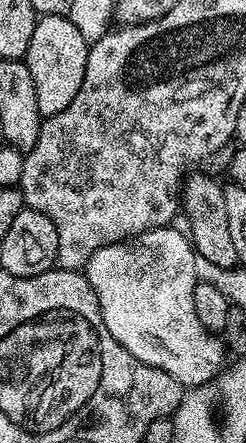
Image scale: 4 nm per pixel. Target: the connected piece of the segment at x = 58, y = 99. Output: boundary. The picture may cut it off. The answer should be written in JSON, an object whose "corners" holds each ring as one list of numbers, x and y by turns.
{"corners":[[42,16,37,19,26,63,30,78,34,78,34,98,38,98,41,117,62,114,62,110,74,102,78,90,82,90,82,78,86,78,89,47,90,41,82,38,82,30,78,30,78,26,74,26,67,16]]}

